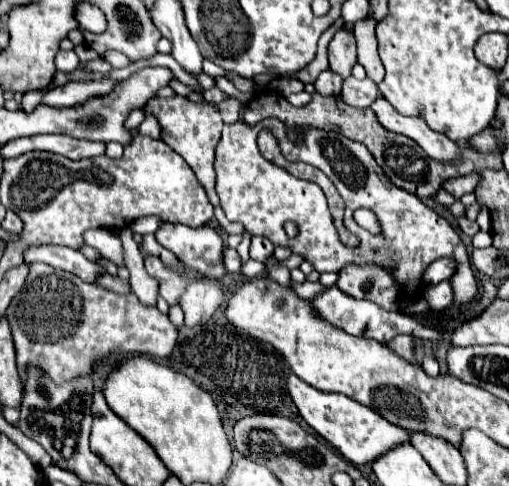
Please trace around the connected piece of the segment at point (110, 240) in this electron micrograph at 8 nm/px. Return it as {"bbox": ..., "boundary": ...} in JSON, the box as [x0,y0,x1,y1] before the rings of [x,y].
{"bbox":[83,229,123,265],"boundary":[[[89,229],[83,233],[83,239],[87,245],[95,247],[101,253],[101,257],[111,259],[115,265],[123,265],[123,247],[117,235],[111,235],[103,229]]]}

